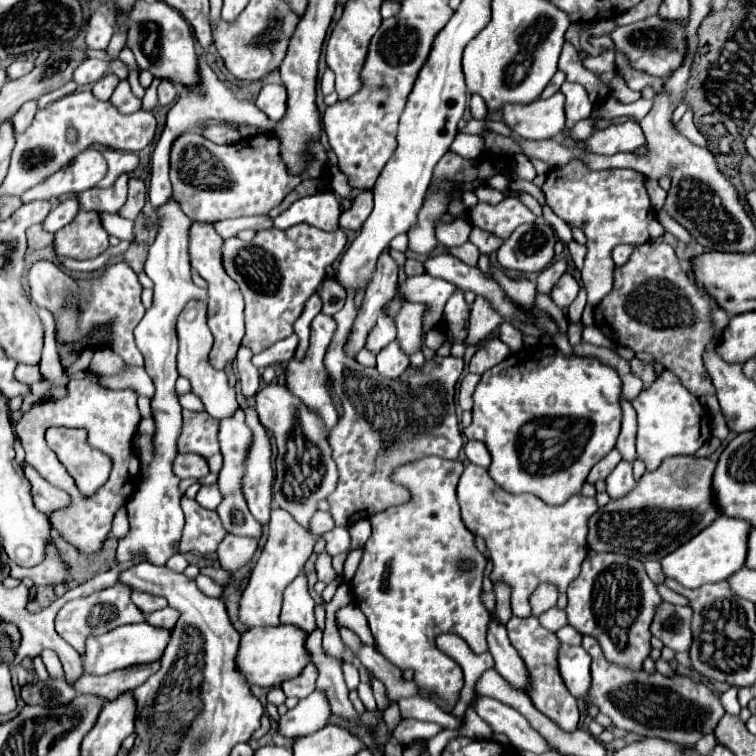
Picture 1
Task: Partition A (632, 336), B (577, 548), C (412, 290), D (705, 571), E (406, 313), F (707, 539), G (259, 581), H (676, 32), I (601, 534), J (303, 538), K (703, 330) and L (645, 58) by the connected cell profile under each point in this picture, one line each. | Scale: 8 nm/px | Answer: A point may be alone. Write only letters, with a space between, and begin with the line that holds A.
A K
B
C
D F
E
G J
H L
I

